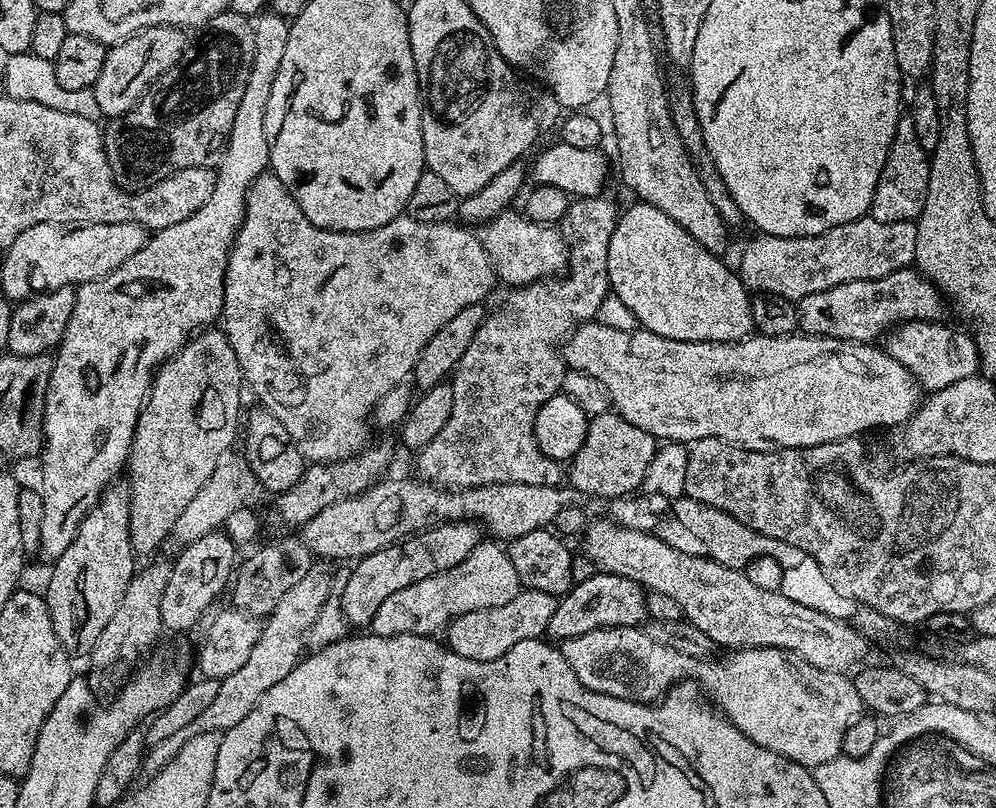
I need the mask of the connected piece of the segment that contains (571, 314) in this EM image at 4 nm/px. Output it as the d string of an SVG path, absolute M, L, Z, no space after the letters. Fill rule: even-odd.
M601 194L598 196L586 196L583 198L576 198L571 201L568 205L568 215L566 217L566 225L568 224L567 231L570 233L570 247L568 250L568 267L566 271L555 277L555 278L549 278L546 280L535 280L532 284L522 284L516 287L513 287L511 289L512 292L509 294L508 297L504 300L504 305L501 306L500 309L497 310L496 313L489 315L487 319L484 321L484 325L479 328L476 333L474 334L474 338L470 342L470 347L466 349L466 354L462 354L462 358L456 363L454 371L451 373L450 376L450 383L452 386L452 389L454 390L454 406L450 409L450 418L446 418L446 426L442 426L442 430L438 430L438 434L434 439L431 440L431 442L426 442L426 446L422 449L419 449L415 453L416 456L416 468L421 477L423 479L427 480L429 484L438 484L442 488L477 488L478 486L490 486L491 484L525 484L526 486L538 486L539 484L554 484L559 485L562 480L562 468L557 461L551 460L550 458L546 458L546 454L542 454L542 450L538 450L538 442L534 438L534 418L538 414L538 410L542 406L542 402L546 402L549 400L551 396L557 395L557 393L560 392L560 386L562 384L562 378L564 377L564 373L566 371L566 365L564 363L564 357L562 355L561 349L558 347L560 345L563 345L564 341L568 339L571 331L573 328L576 327L577 324L593 319L596 315L596 311L598 308L602 305L602 300L606 298L608 293L610 292L610 289L608 287L608 251L610 250L610 234L614 234L614 226L616 225L616 221L618 219L618 207L616 208L616 204L612 200L607 200L607 195Z

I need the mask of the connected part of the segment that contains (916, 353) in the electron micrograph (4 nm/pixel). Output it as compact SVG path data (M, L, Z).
M912 320L908 324L898 324L887 333L882 344L888 356L906 366L921 389L929 393L942 390L954 382L962 382L962 378L970 378L980 372L980 355L975 339L967 331L948 329L946 325L935 320Z

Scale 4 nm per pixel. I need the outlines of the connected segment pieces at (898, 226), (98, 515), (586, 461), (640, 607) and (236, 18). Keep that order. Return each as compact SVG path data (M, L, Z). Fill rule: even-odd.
M871 215L863 216L854 222L844 222L842 226L834 226L817 236L756 234L756 237L745 246L744 253L740 256L738 275L749 293L769 292L795 302L806 298L806 294L814 294L818 290L830 290L842 282L877 280L894 274L894 270L909 267L916 259L914 241L917 238L916 225L913 221L878 222L872 219Z
M113 482L100 501L86 514L78 534L70 546L51 565L52 577L48 580L46 599L54 634L68 651L69 657L87 657L98 634L106 630L126 586L138 571L138 557L130 546L130 488L127 483ZM137 563L137 564L136 564Z
M609 410L589 419L586 442L582 442L578 454L574 454L567 465L567 483L585 497L604 496L603 499L609 501L616 496L627 496L643 485L646 466L650 466L657 451L656 437L646 430L638 430L634 422L626 422L619 412Z
M597 571L581 584L573 584L566 595L557 599L547 635L553 636L553 641L563 642L570 638L578 638L578 634L590 634L590 630L599 628L634 628L643 625L648 616L645 595L645 589L630 578Z
M225 10L214 18L210 18L207 24L203 25L200 34L201 36L193 44L191 41L185 47L180 61L174 66L170 66L170 70L162 73L155 85L141 96L140 101L129 112L121 116L113 116L103 125L104 153L106 154L106 162L110 162L110 174L114 174L114 182L118 182L118 186L128 192L140 192L143 188L154 186L158 182L162 182L162 178L166 178L178 170L186 170L187 168L215 169L216 165L220 163L224 148L228 145L230 129L234 127L234 113L238 111L238 102L242 99L242 93L246 90L246 81L250 78L250 66L254 66L254 30L252 29L252 20L249 17Z

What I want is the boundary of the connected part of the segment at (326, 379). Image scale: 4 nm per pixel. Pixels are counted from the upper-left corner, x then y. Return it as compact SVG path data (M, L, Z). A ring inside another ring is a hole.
M265 170L250 186L244 221L238 230L236 241L228 252L228 269L224 279L222 331L238 358L243 383L247 387L248 384L252 387L252 392L261 400L257 401L264 411L274 414L274 418L278 418L282 426L286 426L286 434L290 434L290 438L304 455L305 461L344 460L347 456L356 455L369 443L370 417L378 398L382 398L382 394L390 394L390 390L394 390L397 384L407 381L413 375L426 342L430 342L430 338L434 338L434 334L438 334L438 330L442 330L442 326L446 326L446 322L450 322L454 314L466 310L466 306L487 301L492 284L494 285L492 263L486 250L482 250L479 235L471 227L461 226L456 222L442 224L418 222L406 214L401 214L398 218L386 222L386 226L378 226L374 230L331 232L314 226L314 222L305 218L298 202L294 202L286 186L282 186L280 179L271 170Z

